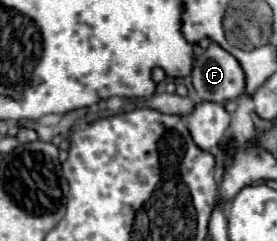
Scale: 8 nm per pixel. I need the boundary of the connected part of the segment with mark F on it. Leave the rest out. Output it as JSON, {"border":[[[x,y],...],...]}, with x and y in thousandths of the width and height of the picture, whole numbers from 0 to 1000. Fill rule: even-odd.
{"border":[[[762,183],[704,249],[690,324],[718,415],[740,423],[848,415],[884,382],[884,315],[863,257],[783,183]]]}

